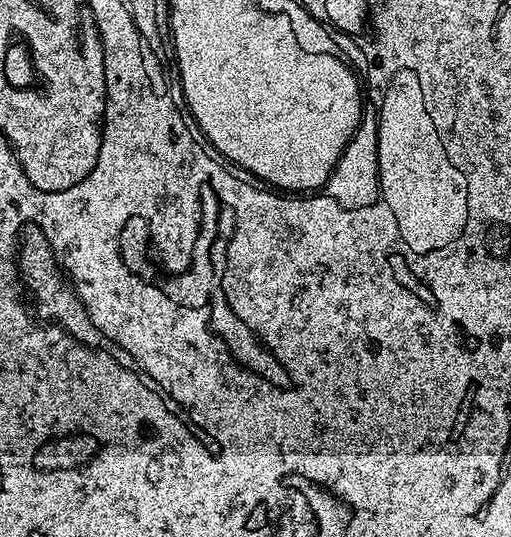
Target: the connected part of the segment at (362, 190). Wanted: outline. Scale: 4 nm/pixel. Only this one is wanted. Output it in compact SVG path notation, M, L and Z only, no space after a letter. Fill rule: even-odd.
M322 17L318 24L325 26L330 31L331 36L335 38L336 46L353 62L354 68L365 86L365 108L363 117L359 121L359 128L356 129L351 142L345 147L341 159L335 164L331 178L323 186L322 196L332 199L338 199L338 197L378 198L379 160L383 158L383 89L379 89L378 83L371 81L371 57L367 57L367 49L363 49L363 45L359 45L359 37L355 37L355 33L347 33L347 29L343 29L343 25L335 25L335 21L331 21L331 17Z

